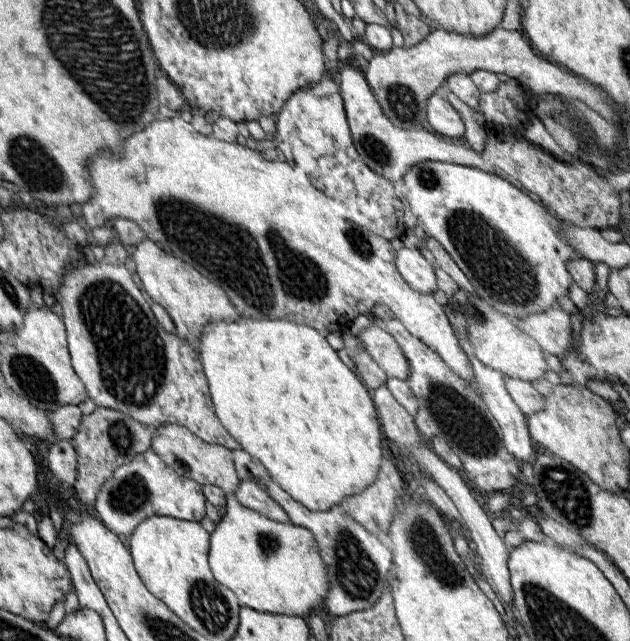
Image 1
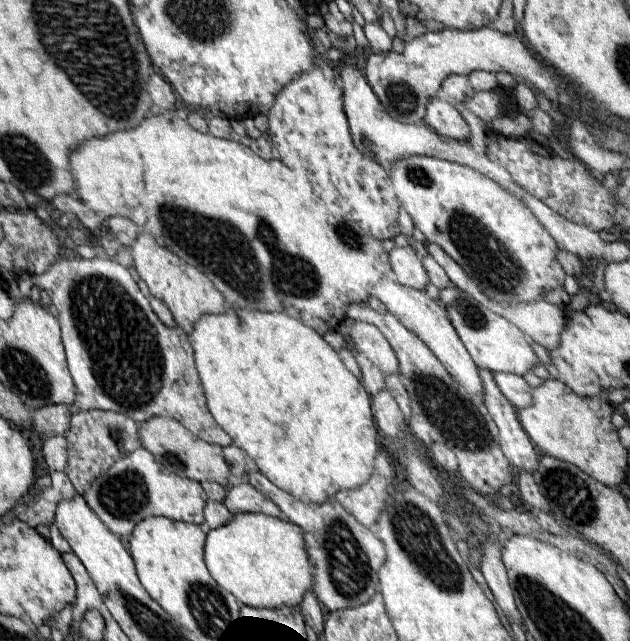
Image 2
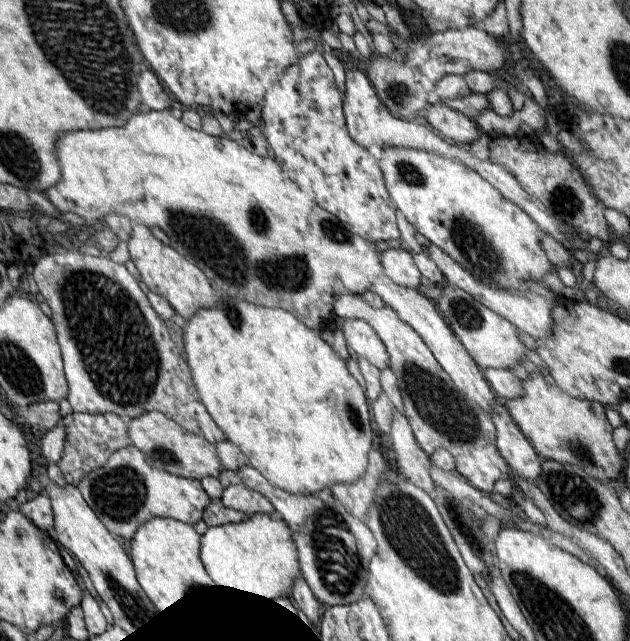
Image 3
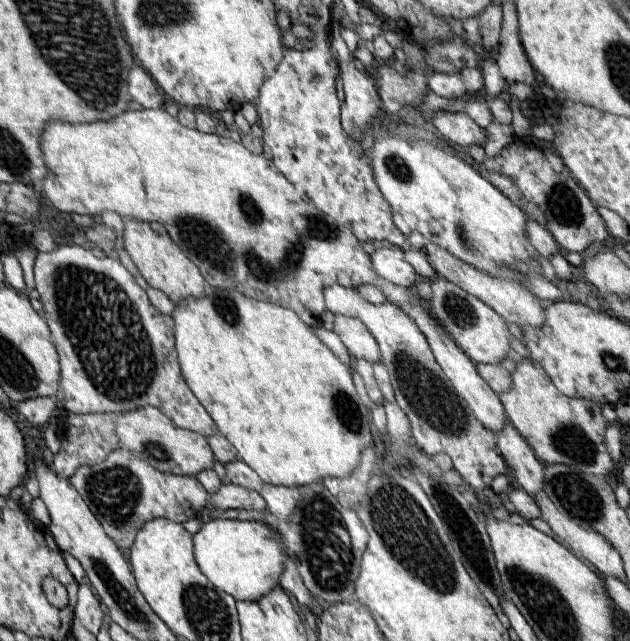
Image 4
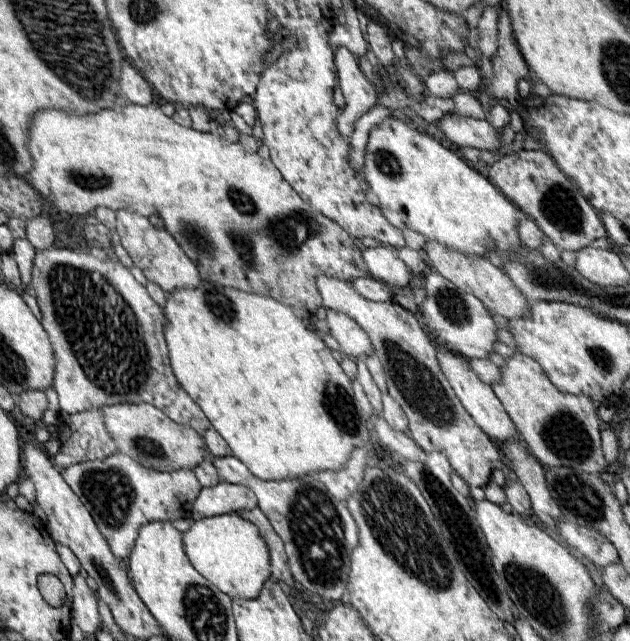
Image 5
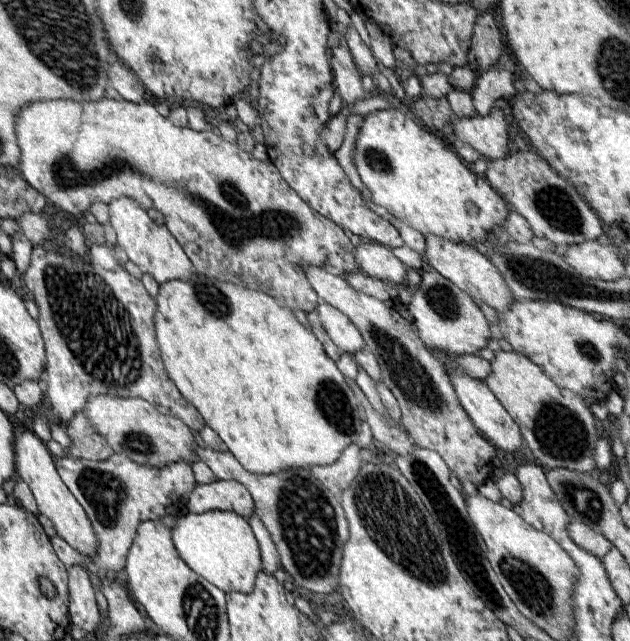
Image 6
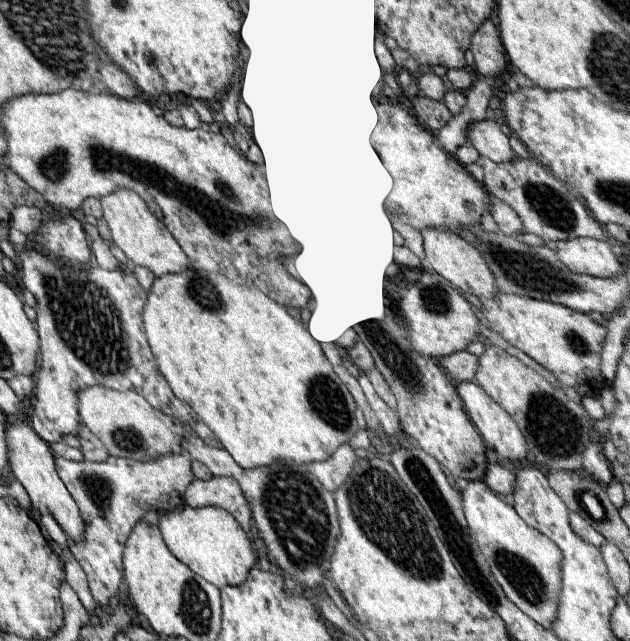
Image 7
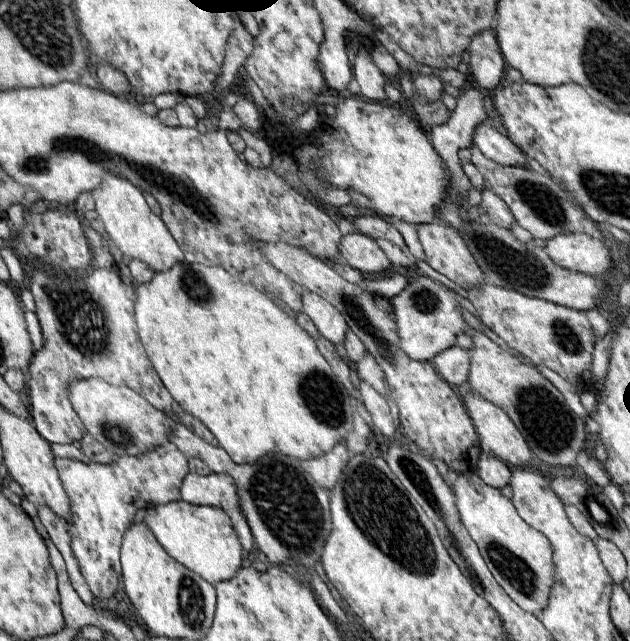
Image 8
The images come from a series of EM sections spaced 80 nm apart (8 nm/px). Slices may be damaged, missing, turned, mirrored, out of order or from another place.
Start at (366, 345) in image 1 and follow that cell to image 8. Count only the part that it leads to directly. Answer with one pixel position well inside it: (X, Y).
(330, 322)

